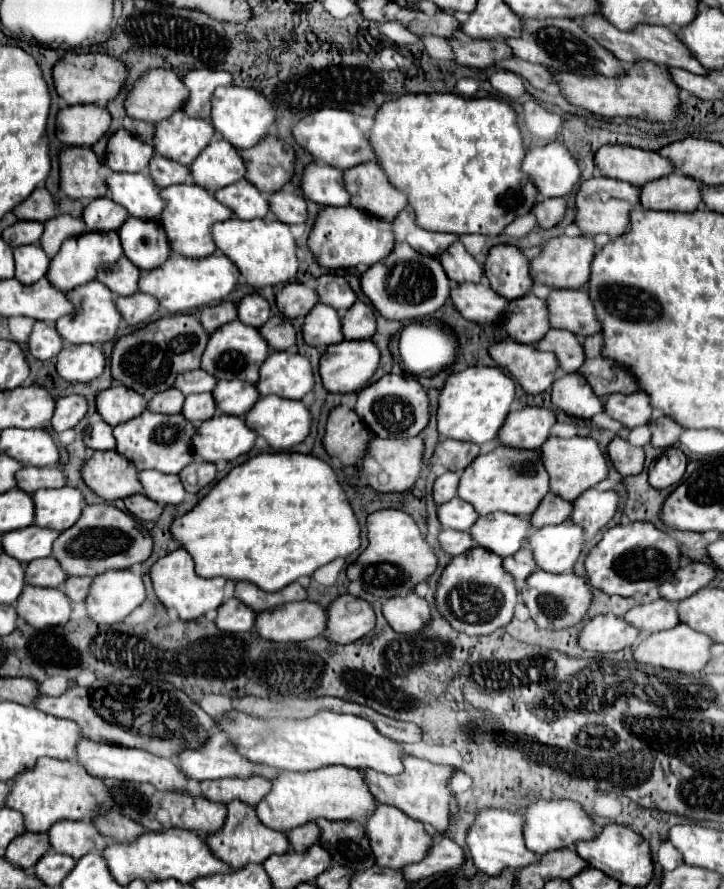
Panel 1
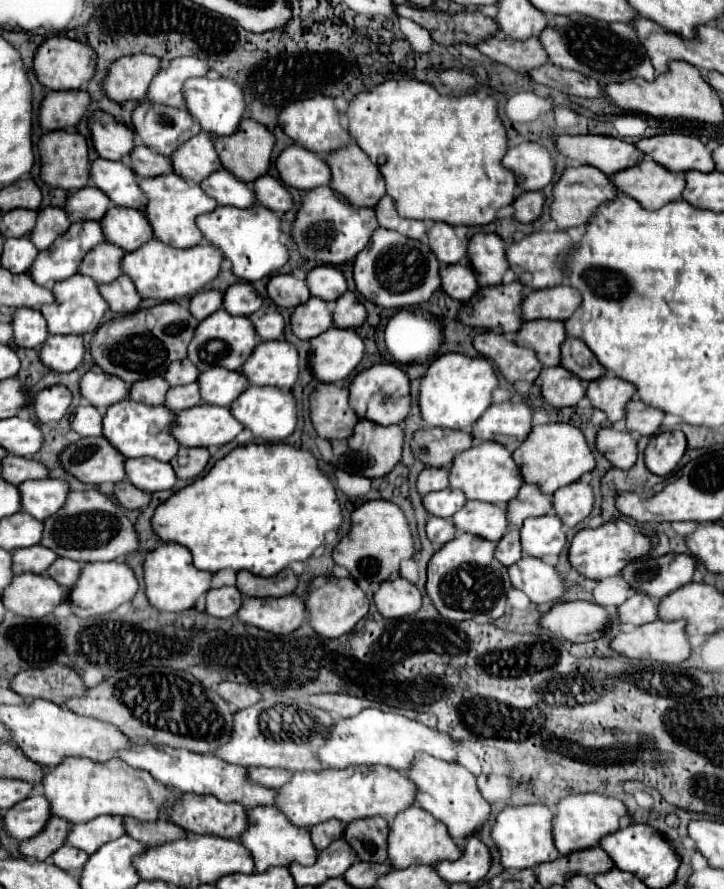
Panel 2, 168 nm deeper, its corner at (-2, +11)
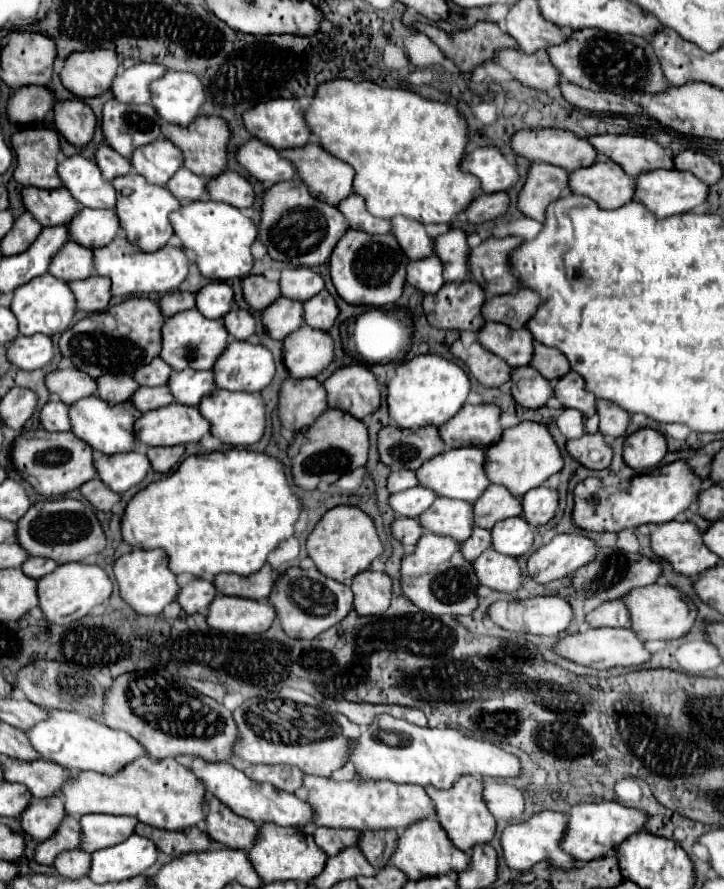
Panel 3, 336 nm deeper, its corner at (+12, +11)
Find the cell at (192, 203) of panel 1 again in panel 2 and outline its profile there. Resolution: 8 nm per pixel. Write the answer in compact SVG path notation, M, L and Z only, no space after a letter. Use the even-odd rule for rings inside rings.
M172 171L170 175L142 179L140 187L148 195L146 215L148 215L148 221L152 225L152 231L154 231L156 239L164 241L170 247L178 247L178 249L200 245L200 241L204 239L204 235L198 231L196 217L202 215L202 213L214 211L218 207L218 203L214 199L210 199L202 191L200 185L196 185L192 181L186 181L186 179L180 179L180 175Z

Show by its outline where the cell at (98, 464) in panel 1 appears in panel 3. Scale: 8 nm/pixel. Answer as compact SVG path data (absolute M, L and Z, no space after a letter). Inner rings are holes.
M34 429L30 435L18 435L14 439L10 459L12 459L16 473L22 479L26 479L36 489L36 493L44 497L64 495L96 477L96 469L92 461L92 447L70 431L50 433L44 429Z

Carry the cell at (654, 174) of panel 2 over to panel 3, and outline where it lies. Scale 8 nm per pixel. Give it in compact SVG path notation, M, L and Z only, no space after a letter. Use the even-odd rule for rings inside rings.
M596 161L592 167L568 173L568 191L590 197L604 209L618 209L634 197L634 179L614 161Z

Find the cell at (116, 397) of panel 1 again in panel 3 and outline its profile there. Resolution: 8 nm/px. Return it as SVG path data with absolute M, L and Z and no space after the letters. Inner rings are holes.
M76 367L56 369L48 373L46 387L52 395L56 395L66 405L72 405L74 401L96 393L96 381L90 375L78 371Z

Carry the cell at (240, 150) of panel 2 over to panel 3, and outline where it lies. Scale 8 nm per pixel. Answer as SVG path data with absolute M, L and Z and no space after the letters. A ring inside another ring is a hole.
M200 115L200 119L196 119L196 123L192 123L192 127L176 127L176 125L166 123L164 137L170 139L172 143L176 143L176 147L180 147L180 151L184 155L184 167L194 171L196 175L200 175L204 179L212 179L212 177L220 175L222 171L226 171L230 131L228 131L228 125L224 119Z

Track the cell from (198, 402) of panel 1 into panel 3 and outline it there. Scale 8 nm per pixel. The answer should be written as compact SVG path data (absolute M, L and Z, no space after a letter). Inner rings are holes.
M140 387L140 391L136 391L136 395L132 395L130 403L138 409L138 411L152 411L164 405L172 403L172 395L170 389L164 387Z

